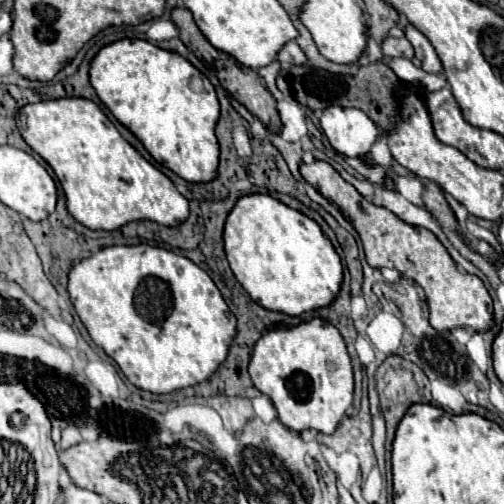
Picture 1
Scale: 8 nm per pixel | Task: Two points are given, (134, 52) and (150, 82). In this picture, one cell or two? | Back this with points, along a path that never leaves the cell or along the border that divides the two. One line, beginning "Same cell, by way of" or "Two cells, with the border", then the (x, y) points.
Same cell, by way of (147, 84)

